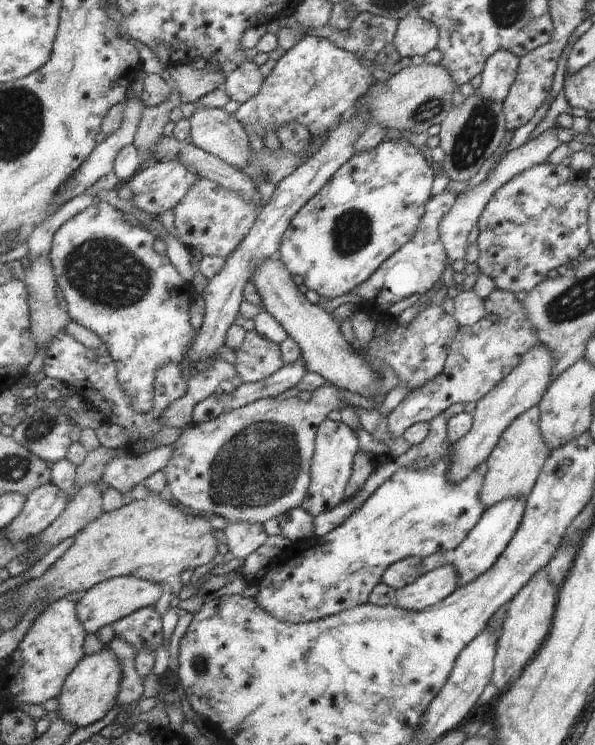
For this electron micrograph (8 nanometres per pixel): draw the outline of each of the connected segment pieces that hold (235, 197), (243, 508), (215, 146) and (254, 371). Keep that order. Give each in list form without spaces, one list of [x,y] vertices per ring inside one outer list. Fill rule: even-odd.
[[[199,177],[190,192],[174,209],[178,240],[186,248],[195,249],[204,257],[231,257],[246,240],[261,215],[262,208],[255,199],[242,196],[217,182]]]
[[[327,385],[318,389],[314,393],[314,397],[307,402],[299,400],[297,397],[287,398],[283,394],[275,395],[273,397],[263,397],[257,400],[255,403],[246,405],[241,409],[231,411],[223,414],[221,417],[212,419],[207,423],[193,424],[185,428],[185,433],[174,443],[173,446],[176,449],[171,464],[164,469],[163,474],[167,478],[167,484],[170,488],[172,496],[185,507],[191,509],[205,510],[206,512],[214,513],[224,520],[231,521],[248,521],[251,523],[263,523],[271,518],[277,518],[284,513],[289,513],[291,510],[303,507],[305,500],[310,492],[311,474],[312,474],[312,460],[316,452],[316,436],[318,435],[318,429],[331,412],[339,410],[346,406],[345,402],[341,400],[339,396],[339,390],[335,385]]]
[[[199,107],[190,117],[190,141],[239,170],[249,165],[249,138],[244,125],[223,108]]]
[[[256,330],[247,331],[233,364],[243,383],[267,381],[286,366],[279,344]]]

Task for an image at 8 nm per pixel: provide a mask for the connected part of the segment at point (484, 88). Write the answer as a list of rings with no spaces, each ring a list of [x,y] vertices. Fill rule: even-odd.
[[[500,49],[487,60],[481,74],[481,84],[476,92],[486,100],[504,103],[512,85],[518,79],[522,58],[506,49]]]

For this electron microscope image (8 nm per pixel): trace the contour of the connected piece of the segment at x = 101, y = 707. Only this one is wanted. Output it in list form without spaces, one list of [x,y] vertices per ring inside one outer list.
[[[109,645],[93,655],[87,655],[71,672],[59,696],[59,708],[54,715],[77,727],[85,727],[104,720],[110,711],[118,706],[118,697],[122,688],[124,664],[119,654]]]

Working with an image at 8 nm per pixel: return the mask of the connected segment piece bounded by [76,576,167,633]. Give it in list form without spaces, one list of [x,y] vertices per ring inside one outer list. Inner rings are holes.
[[[135,576],[116,577],[95,586],[85,594],[81,594],[80,600],[76,603],[78,618],[87,633],[95,633],[103,626],[111,626],[143,608],[154,607],[166,589],[160,583],[139,579]]]

